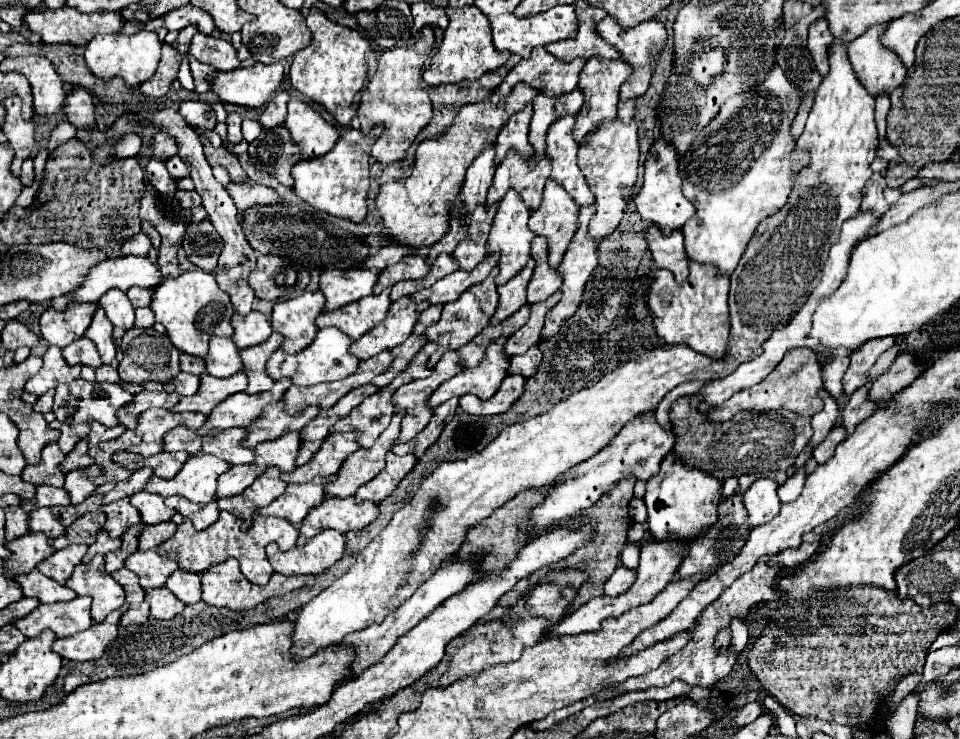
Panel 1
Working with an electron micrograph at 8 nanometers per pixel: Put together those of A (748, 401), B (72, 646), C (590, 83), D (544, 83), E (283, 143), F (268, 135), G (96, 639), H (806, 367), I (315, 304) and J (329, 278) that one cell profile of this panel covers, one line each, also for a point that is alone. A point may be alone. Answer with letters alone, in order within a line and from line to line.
A H
B G
C
D
E F
I
J

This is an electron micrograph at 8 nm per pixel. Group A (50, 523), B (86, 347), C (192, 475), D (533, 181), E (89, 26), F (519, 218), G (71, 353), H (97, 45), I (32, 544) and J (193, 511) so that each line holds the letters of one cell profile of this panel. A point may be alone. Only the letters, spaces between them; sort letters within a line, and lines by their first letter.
A
B G
C
D
E
F
H
I
J

